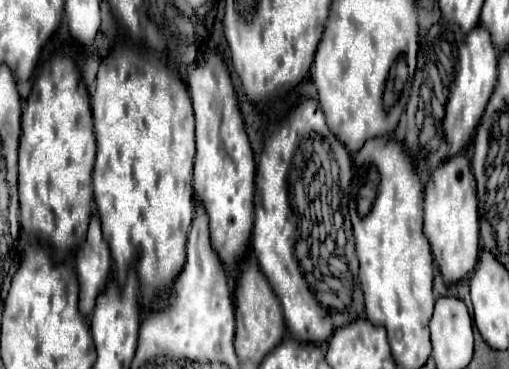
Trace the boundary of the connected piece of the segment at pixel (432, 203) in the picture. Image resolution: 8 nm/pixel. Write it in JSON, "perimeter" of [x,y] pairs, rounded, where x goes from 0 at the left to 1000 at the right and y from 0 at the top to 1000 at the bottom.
{"perimeter":[[[916,415],[880,431],[880,442],[868,442],[849,463],[833,518],[833,637],[845,653],[853,707],[861,713],[876,778],[908,762],[935,729],[943,696],[939,539],[935,491]]]}

